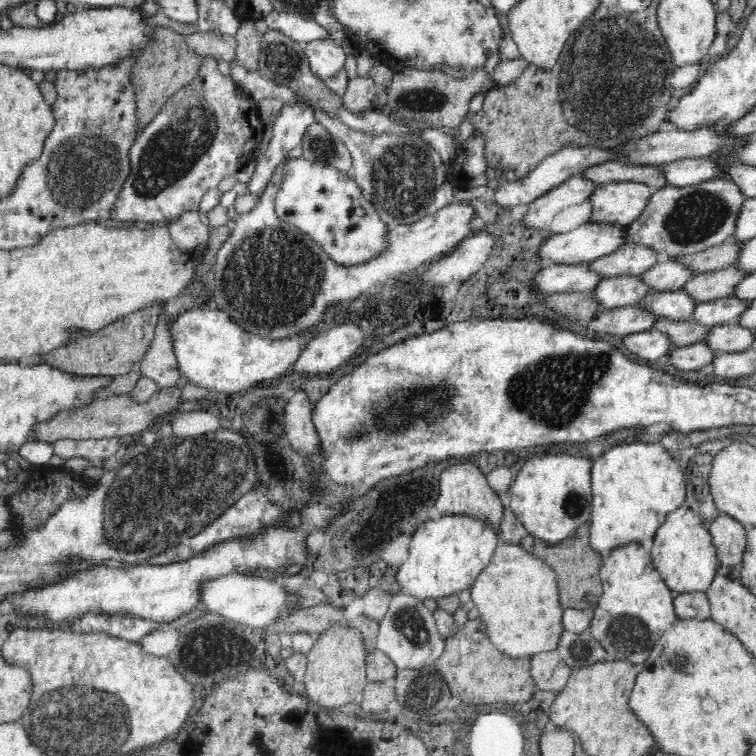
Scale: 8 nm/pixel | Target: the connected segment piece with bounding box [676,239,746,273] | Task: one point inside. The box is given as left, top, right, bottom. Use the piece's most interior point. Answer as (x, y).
(723, 255)

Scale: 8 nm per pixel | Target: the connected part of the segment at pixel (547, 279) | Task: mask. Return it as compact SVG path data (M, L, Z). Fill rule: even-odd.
M550 263L547 264L544 270L540 272L540 276L534 280L536 284L531 286L531 289L536 288L540 294L554 295L556 293L563 292L593 292L596 286L602 282L602 273L594 271L588 263L578 263L578 264L560 264L560 263Z

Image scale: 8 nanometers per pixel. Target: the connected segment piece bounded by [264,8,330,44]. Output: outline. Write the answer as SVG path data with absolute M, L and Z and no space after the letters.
M278 9L264 18L268 27L272 30L280 30L285 36L295 41L306 44L316 39L328 39L330 32L311 19L304 19L298 14L288 14Z

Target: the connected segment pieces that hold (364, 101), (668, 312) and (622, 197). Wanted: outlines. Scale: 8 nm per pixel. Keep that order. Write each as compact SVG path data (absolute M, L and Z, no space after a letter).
M372 74L348 81L346 92L341 96L342 108L352 113L362 113L375 107L376 86Z
M684 288L673 291L653 290L644 296L642 301L644 307L652 309L656 316L681 321L693 318L696 304L699 303Z
M614 181L596 188L592 199L592 222L629 225L642 214L652 196L650 185Z

